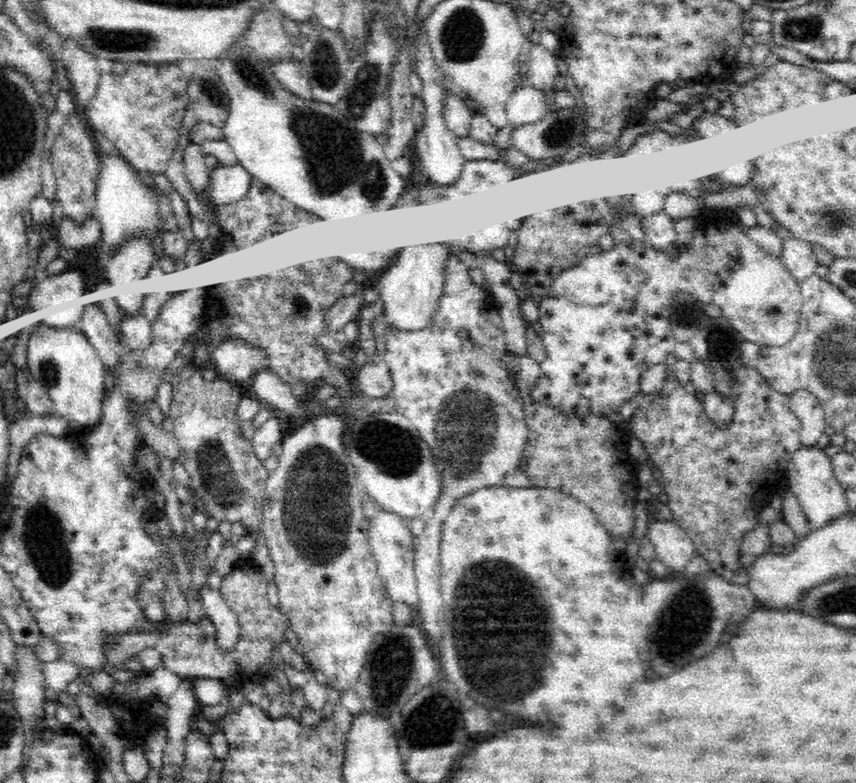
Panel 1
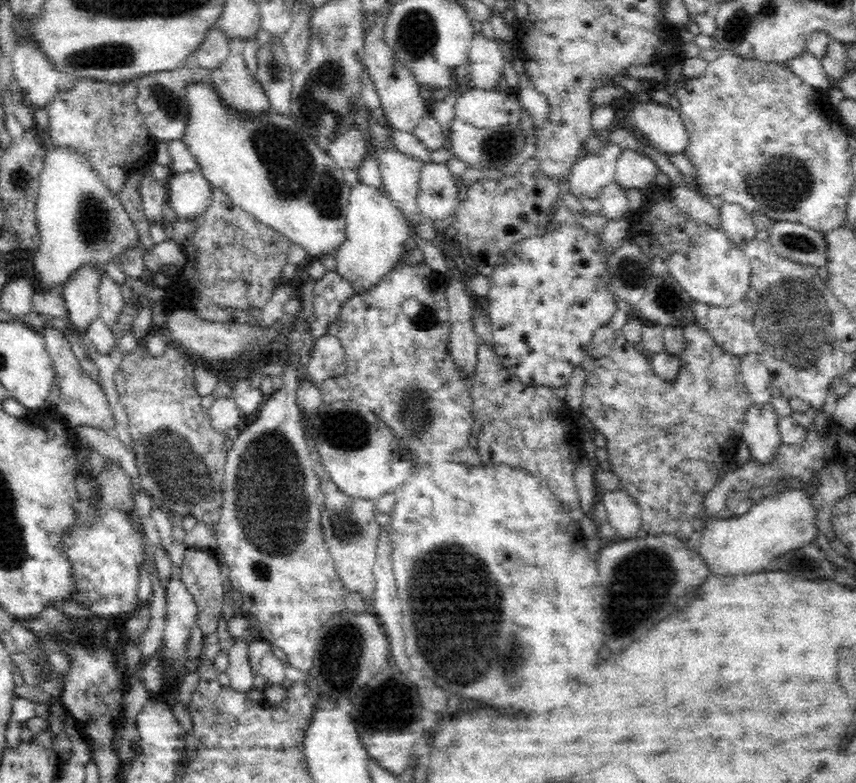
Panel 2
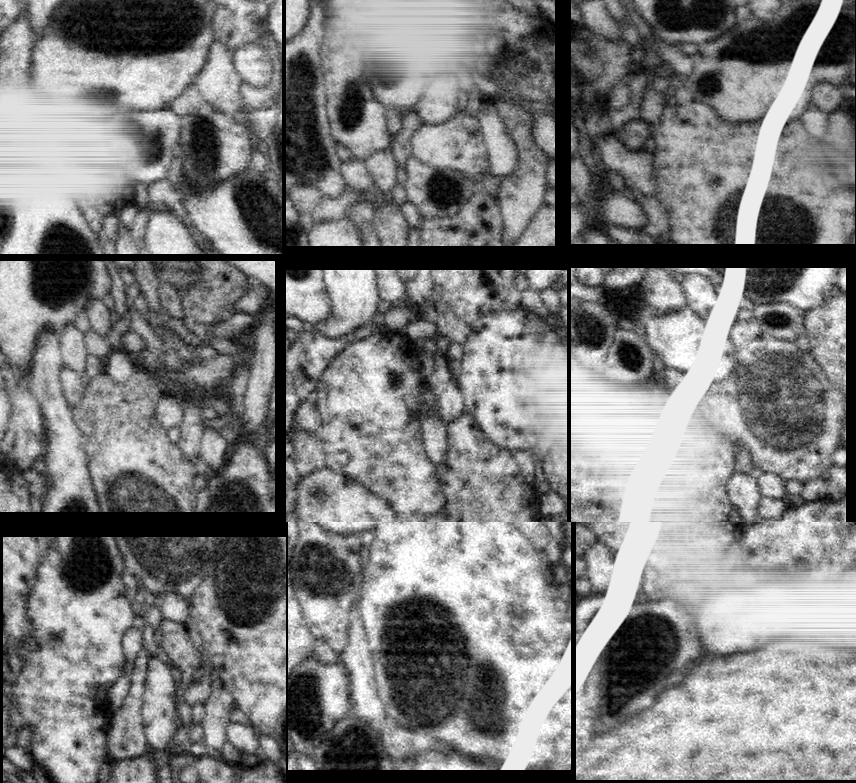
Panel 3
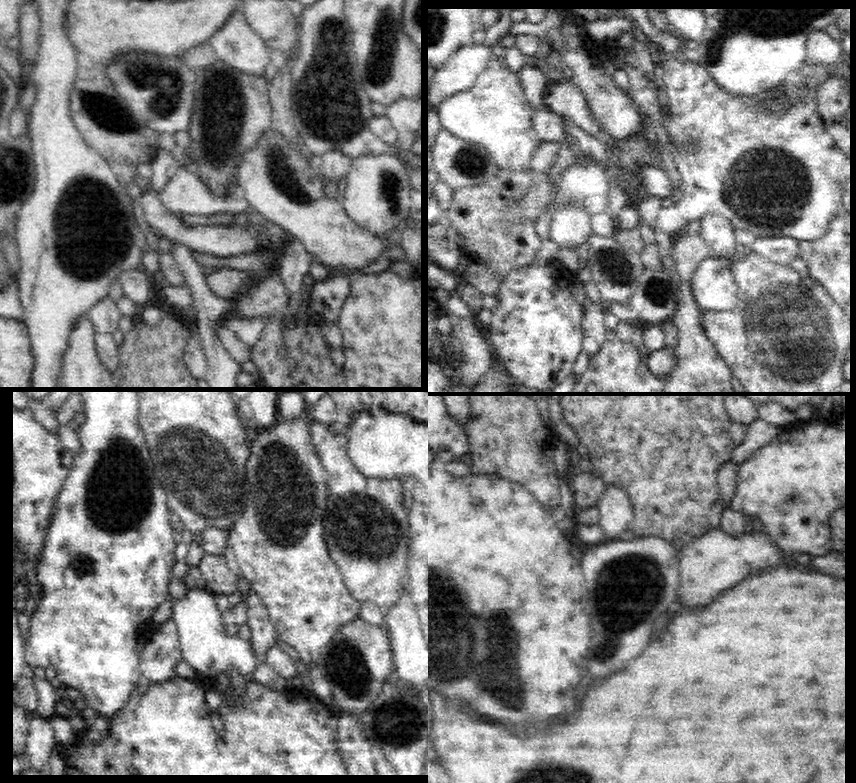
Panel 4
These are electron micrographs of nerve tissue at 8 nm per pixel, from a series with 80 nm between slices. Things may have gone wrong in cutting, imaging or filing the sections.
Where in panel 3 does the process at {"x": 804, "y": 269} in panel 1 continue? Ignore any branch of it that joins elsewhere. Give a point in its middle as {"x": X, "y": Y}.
{"x": 699, "y": 294}

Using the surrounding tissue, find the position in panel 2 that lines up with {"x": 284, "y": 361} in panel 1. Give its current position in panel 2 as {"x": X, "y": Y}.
{"x": 234, "y": 344}

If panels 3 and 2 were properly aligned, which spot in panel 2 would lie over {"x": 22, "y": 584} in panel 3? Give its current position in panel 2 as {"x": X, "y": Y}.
{"x": 43, "y": 520}

